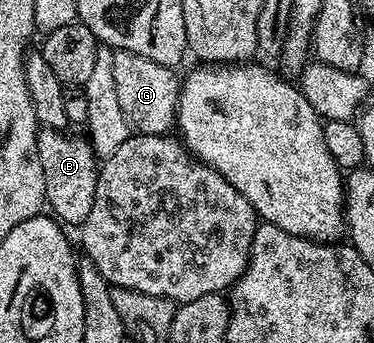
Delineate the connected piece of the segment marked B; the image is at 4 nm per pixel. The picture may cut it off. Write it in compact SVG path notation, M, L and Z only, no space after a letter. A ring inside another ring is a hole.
M50 127L39 130L40 169L44 169L46 207L52 212L53 218L66 225L69 223L80 225L92 209L92 197L96 197L100 163L90 145L89 138L77 139L74 135L66 134L65 130L54 131Z

